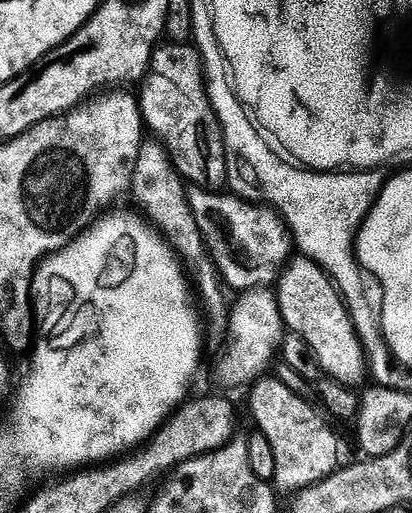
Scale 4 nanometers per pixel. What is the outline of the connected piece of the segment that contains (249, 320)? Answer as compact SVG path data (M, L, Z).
M272 289L246 290L238 298L241 299L234 304L229 314L229 347L225 350L217 374L225 382L256 383L268 375L265 373L273 358L275 362L275 352L280 351L281 339L285 337L287 327L281 318L277 295Z

